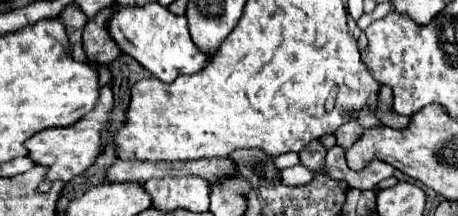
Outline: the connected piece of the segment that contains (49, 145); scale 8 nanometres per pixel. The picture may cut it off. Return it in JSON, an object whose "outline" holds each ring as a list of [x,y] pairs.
{"outline":[[[108,83],[100,89],[96,107],[92,109],[92,113],[84,115],[84,119],[80,119],[78,123],[74,123],[70,127],[52,127],[52,129],[44,129],[44,131],[36,133],[34,137],[30,137],[26,141],[26,149],[30,151],[30,157],[34,159],[34,163],[48,167],[50,181],[58,179],[58,181],[68,183],[74,175],[80,175],[82,171],[86,171],[102,153],[102,131],[110,125],[112,109],[114,109],[112,83]]]}

